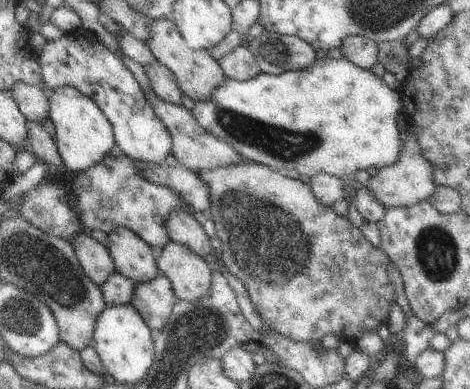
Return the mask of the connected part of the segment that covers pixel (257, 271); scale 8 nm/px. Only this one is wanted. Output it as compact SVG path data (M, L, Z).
M250 160L240 161L236 165L224 165L224 167L216 167L216 169L202 169L198 173L198 177L210 186L210 209L208 215L215 223L217 237L222 241L220 247L221 263L232 273L236 279L240 279L241 283L246 287L250 295L250 299L256 311L258 311L263 323L268 327L272 327L272 331L294 339L294 341L320 341L326 335L337 335L338 339L346 340L352 344L358 341L358 338L364 331L377 331L382 323L389 323L389 313L392 305L396 301L396 289L390 281L388 275L389 255L382 249L374 247L368 239L362 234L360 228L356 228L348 220L348 218L340 217L332 207L322 205L314 193L310 183L303 183L301 180L288 178L282 174L278 174L263 163L253 162Z

